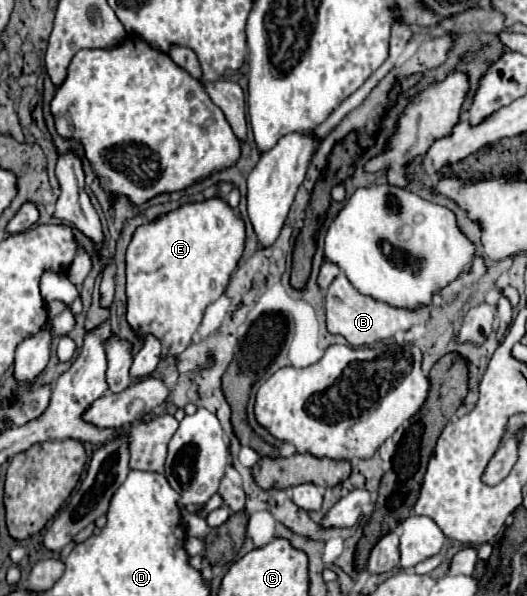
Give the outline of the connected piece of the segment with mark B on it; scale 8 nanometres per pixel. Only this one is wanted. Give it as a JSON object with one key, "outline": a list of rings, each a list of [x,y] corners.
{"outline":[[[338,274],[326,290],[326,326],[330,334],[340,334],[348,340],[350,346],[368,346],[386,338],[392,338],[396,332],[406,332],[416,324],[430,320],[434,308],[440,308],[442,298],[436,294],[432,302],[418,308],[394,308],[386,302],[378,302],[370,296],[360,294],[344,274]]]}

